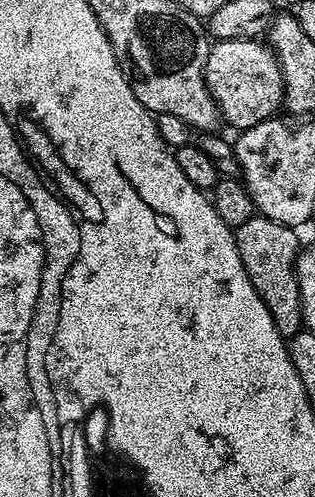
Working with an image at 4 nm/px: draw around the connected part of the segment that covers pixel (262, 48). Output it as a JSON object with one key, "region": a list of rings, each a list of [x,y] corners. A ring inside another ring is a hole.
{"region":[[[259,39],[215,41],[205,63],[205,83],[219,108],[219,116],[242,131],[257,127],[280,112],[283,105],[283,72],[270,44]]]}

